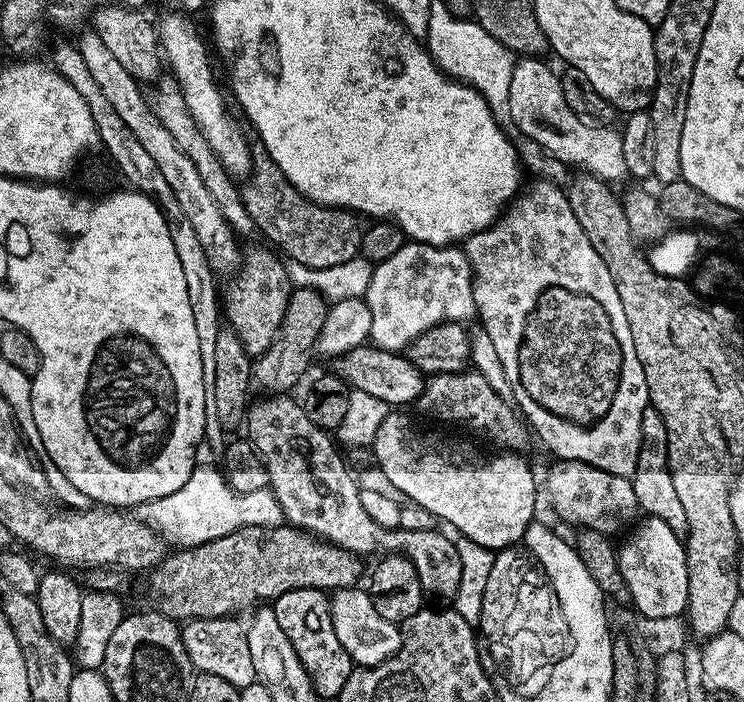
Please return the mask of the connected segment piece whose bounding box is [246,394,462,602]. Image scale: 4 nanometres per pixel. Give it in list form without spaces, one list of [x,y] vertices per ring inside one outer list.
[[[272,394],[261,399],[264,400],[261,404],[253,403],[246,413],[247,439],[252,441],[264,460],[269,485],[278,506],[282,506],[285,521],[291,527],[300,529],[301,532],[309,532],[311,536],[317,536],[318,539],[325,540],[327,544],[344,548],[347,552],[354,552],[361,558],[367,558],[371,552],[405,556],[414,566],[414,570],[418,570],[418,578],[422,582],[429,601],[455,601],[458,578],[462,578],[462,562],[458,562],[458,550],[455,543],[451,539],[447,540],[440,530],[427,532],[426,530],[404,530],[402,528],[383,529],[382,526],[376,525],[362,507],[361,490],[357,477],[354,472],[352,476],[351,470],[344,465],[337,441],[333,437],[332,441],[328,437],[331,435],[325,429],[314,426],[310,418],[306,418],[303,403],[296,401],[295,404],[292,398],[288,394]]]

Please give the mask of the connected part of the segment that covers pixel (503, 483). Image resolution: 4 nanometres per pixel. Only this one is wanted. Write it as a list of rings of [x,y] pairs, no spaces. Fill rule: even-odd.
[[[389,411],[389,414],[383,419],[382,425],[378,428],[378,432],[372,440],[370,448],[371,451],[374,450],[374,456],[376,458],[376,460],[374,460],[375,465],[382,470],[383,474],[394,484],[400,494],[413,505],[419,506],[422,509],[426,509],[428,513],[434,514],[441,523],[446,522],[456,528],[455,531],[459,535],[466,536],[470,538],[472,542],[477,542],[480,546],[486,546],[487,549],[493,552],[503,551],[508,547],[517,545],[523,539],[525,530],[534,522],[534,512],[536,510],[536,480],[527,462],[518,457],[521,455],[514,452],[498,452],[495,453],[496,456],[492,457],[488,462],[486,457],[478,456],[474,451],[468,449],[467,444],[464,442],[418,430],[406,415],[398,412],[401,411]]]

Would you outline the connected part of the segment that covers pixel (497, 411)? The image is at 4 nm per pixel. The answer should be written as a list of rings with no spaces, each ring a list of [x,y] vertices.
[[[475,370],[454,376],[429,375],[424,391],[420,394],[418,408],[444,424],[465,428],[466,431],[497,444],[496,448],[500,450],[522,450],[520,448],[528,444],[530,432],[517,409],[507,399],[499,397],[489,382],[482,378],[482,374]]]

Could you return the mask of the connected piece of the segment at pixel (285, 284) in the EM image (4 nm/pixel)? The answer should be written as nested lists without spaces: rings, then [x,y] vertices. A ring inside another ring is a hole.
[[[256,248],[249,256],[247,253],[242,260],[242,271],[235,277],[236,284],[230,285],[228,293],[224,292],[222,296],[223,319],[228,319],[225,320],[227,327],[236,333],[253,358],[262,355],[274,342],[290,295],[289,269],[285,261],[275,251],[272,252]]]

